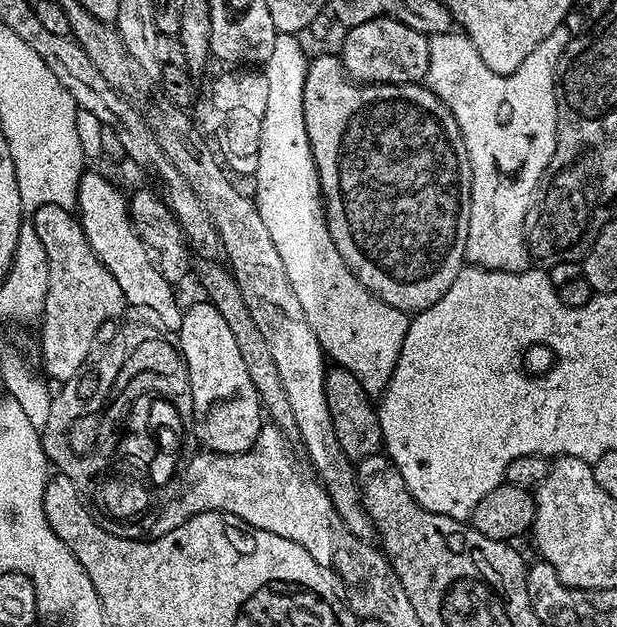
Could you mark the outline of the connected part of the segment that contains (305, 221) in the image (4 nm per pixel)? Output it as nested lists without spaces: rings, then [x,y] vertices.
[[[278,35],[274,53],[263,67],[268,82],[268,100],[263,116],[262,136],[259,137],[259,163],[255,174],[258,191],[255,191],[255,202],[267,230],[271,232],[271,241],[275,241],[279,258],[283,260],[283,269],[287,269],[287,281],[291,281],[291,289],[295,289],[295,297],[299,297],[303,313],[307,313],[307,321],[321,343],[321,350],[336,366],[345,367],[351,373],[355,373],[355,377],[359,377],[363,389],[367,389],[369,396],[377,397],[389,384],[389,378],[403,349],[403,337],[407,337],[410,316],[372,295],[354,277],[343,257],[339,257],[335,241],[331,241],[331,233],[325,220],[325,200],[321,198],[319,173],[303,121],[303,89],[307,58],[305,59],[305,51],[301,48],[299,40],[297,35],[290,35],[288,39],[282,39]]]

